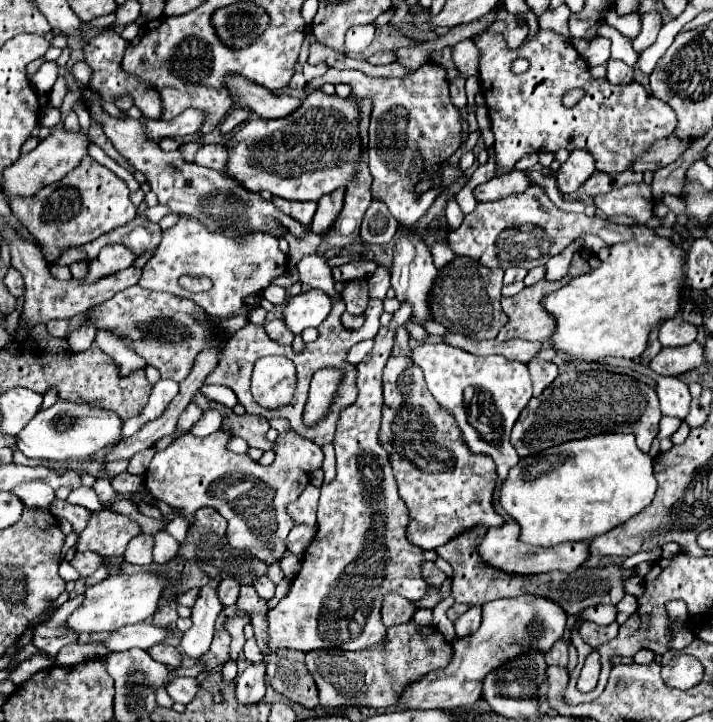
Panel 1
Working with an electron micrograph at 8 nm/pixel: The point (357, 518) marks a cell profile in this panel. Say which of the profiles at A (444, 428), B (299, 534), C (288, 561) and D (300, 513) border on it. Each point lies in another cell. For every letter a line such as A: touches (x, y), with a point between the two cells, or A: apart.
A: touches (390, 463)
B: touches (310, 543)
C: touches (299, 570)
D: touches (318, 505)

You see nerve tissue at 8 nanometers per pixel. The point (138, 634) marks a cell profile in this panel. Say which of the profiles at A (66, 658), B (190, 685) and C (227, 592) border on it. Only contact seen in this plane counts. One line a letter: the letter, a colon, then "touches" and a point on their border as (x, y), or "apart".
A: touches (105, 648)
B: apart
C: apart

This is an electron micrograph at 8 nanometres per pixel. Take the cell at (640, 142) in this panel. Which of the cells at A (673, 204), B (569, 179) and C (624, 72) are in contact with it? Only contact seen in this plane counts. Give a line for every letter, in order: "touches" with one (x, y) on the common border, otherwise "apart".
A: apart
B: touches (586, 152)
C: touches (617, 84)

